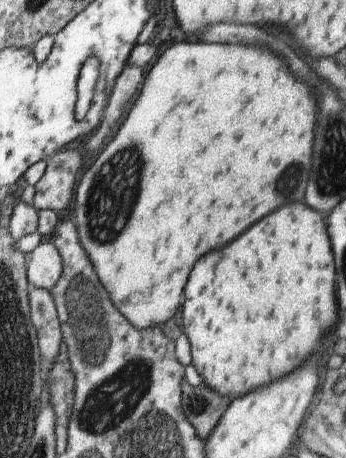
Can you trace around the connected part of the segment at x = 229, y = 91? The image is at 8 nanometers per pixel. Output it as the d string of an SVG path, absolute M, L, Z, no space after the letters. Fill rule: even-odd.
M176 42L156 60L140 88L136 102L132 104L128 116L120 126L120 130L116 132L116 138L110 140L110 144L102 150L96 162L84 172L76 188L76 200L74 200L76 208L74 222L80 234L80 244L88 254L88 260L98 280L108 292L108 298L114 304L114 308L117 308L130 324L140 330L164 325L172 316L176 316L174 312L180 306L184 284L190 276L194 262L202 254L234 240L240 232L244 232L248 226L252 226L256 220L264 218L272 210L304 198L306 192L304 186L308 184L310 166L312 166L316 120L318 120L318 96L304 80L296 78L290 72L290 68L286 68L284 58L276 56L270 48L264 50L258 44L244 46L244 44Z

